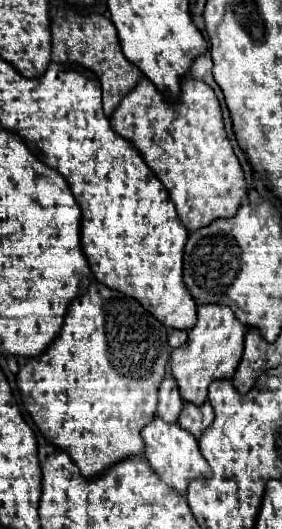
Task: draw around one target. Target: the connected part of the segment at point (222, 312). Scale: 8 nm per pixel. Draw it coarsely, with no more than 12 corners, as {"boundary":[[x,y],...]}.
{"boundary":[[201,304],[171,354],[181,398],[207,400],[231,378],[247,326],[229,306]]}

